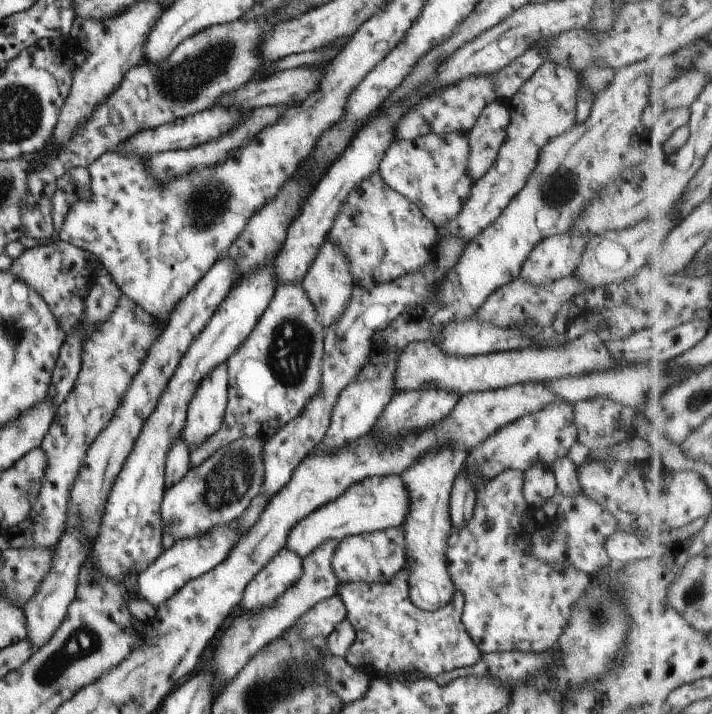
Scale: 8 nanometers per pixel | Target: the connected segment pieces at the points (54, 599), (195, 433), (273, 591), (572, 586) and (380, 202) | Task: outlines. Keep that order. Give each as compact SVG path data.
M65 531L55 544L54 560L50 572L40 582L35 594L26 602L22 608L26 620L26 639L29 641L33 651L41 648L51 637L65 616L67 606L71 604L74 597L76 580L80 564L86 559L89 546L84 542L82 533L76 531Z
M219 363L199 382L187 405L180 436L188 448L201 445L219 430L227 402L226 392L226 363Z
M285 547L279 550L245 585L240 602L243 615L270 605L299 578L301 571L302 559L298 554Z
M507 469L499 474L496 474L486 485L483 490L477 491L474 505L472 508L471 520L466 525L455 529L451 527L452 532L447 537L446 563L447 570L450 574L453 586L457 591L464 596L464 603L462 606L460 619L466 633L471 637L471 640L479 647L482 653L502 653L509 651L517 651L524 653L543 652L551 649L555 644L562 630L570 620L571 607L576 604L579 598L582 597L584 590L590 583L590 576L584 572L579 572L574 566L565 563L550 565L549 563L536 559L533 555L526 553L528 546L526 545L526 538L523 538L523 517L526 514L527 506L524 496L522 495L522 480L524 478L523 471L519 469Z
M373 171L355 185L339 205L327 240L343 253L353 284L374 287L390 283L403 275L416 273L432 262L436 230L419 207L388 187Z

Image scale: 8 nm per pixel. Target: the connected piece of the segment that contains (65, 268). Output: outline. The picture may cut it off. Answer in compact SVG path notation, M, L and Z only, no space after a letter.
M53 240L48 245L23 249L23 252L13 259L8 271L39 294L55 317L60 332L66 336L82 318L86 296L98 276L97 272L101 270L100 266L102 268L98 258L89 251L68 242Z

